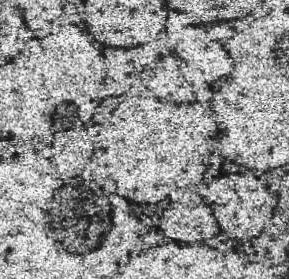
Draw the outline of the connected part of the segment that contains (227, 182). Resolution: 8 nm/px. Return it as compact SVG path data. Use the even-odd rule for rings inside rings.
M247 172L217 176L207 186L205 198L213 206L219 226L225 232L229 232L233 238L237 238L237 240L251 240L251 238L255 238L263 230L265 222L273 214L273 210L271 210L271 206L273 206L271 194L267 192L267 188L255 176L251 176Z

